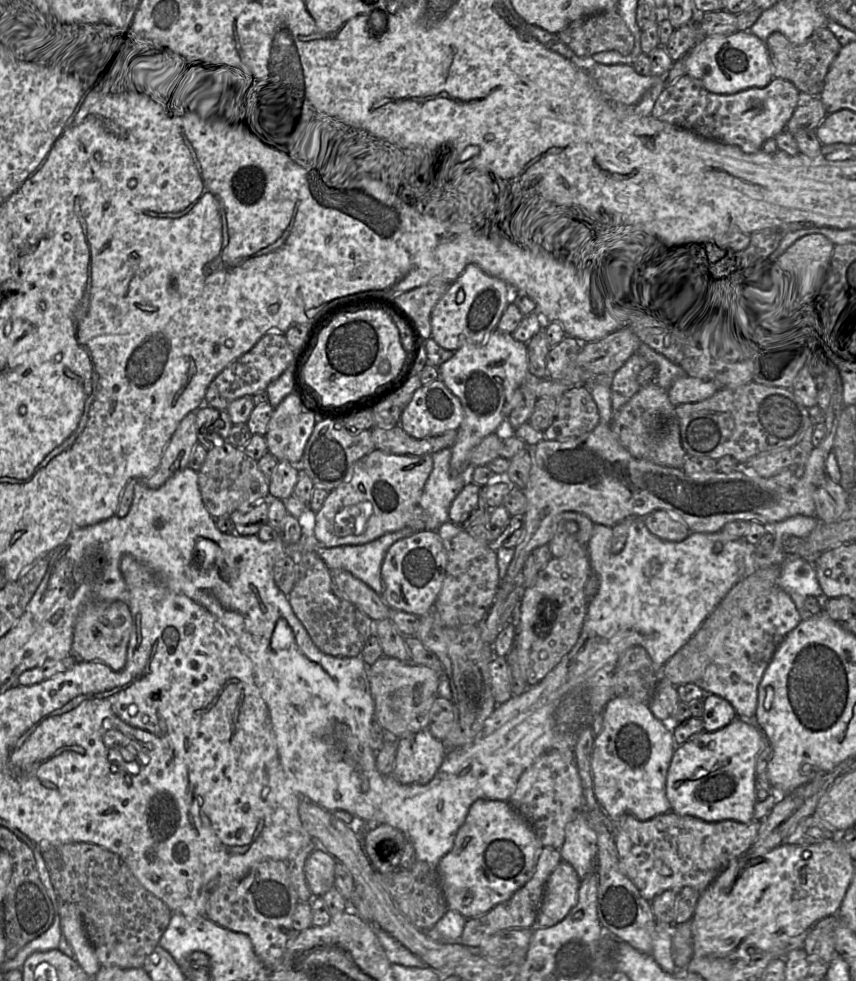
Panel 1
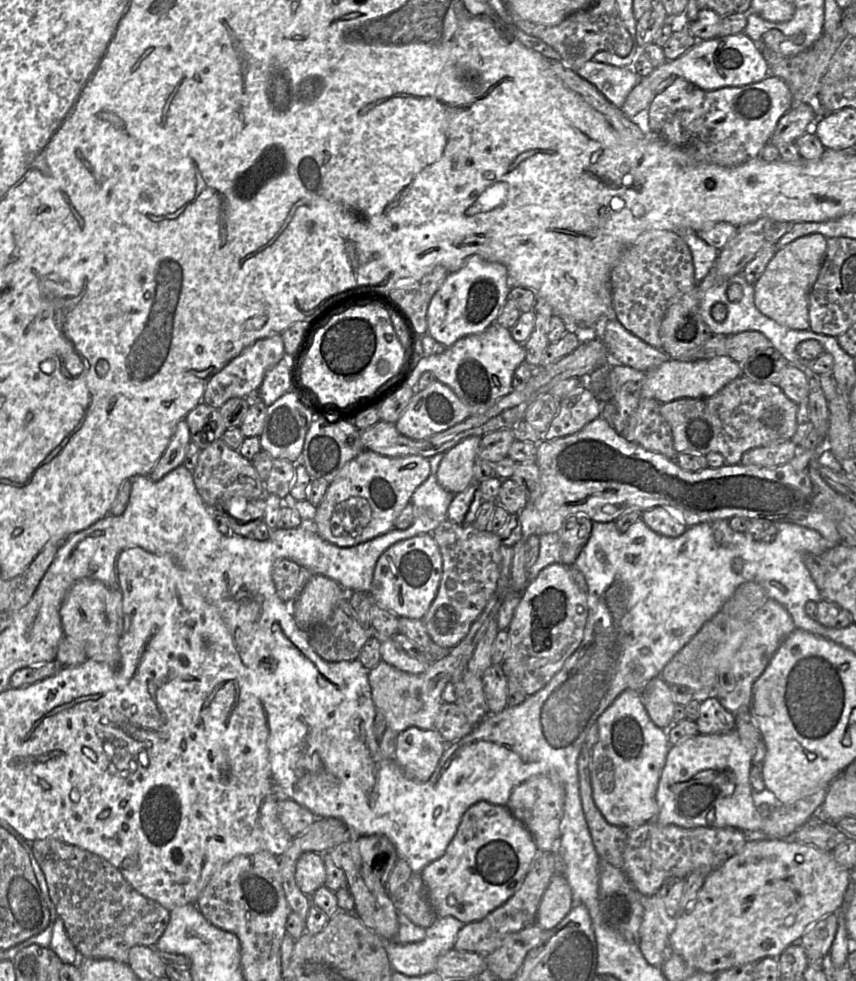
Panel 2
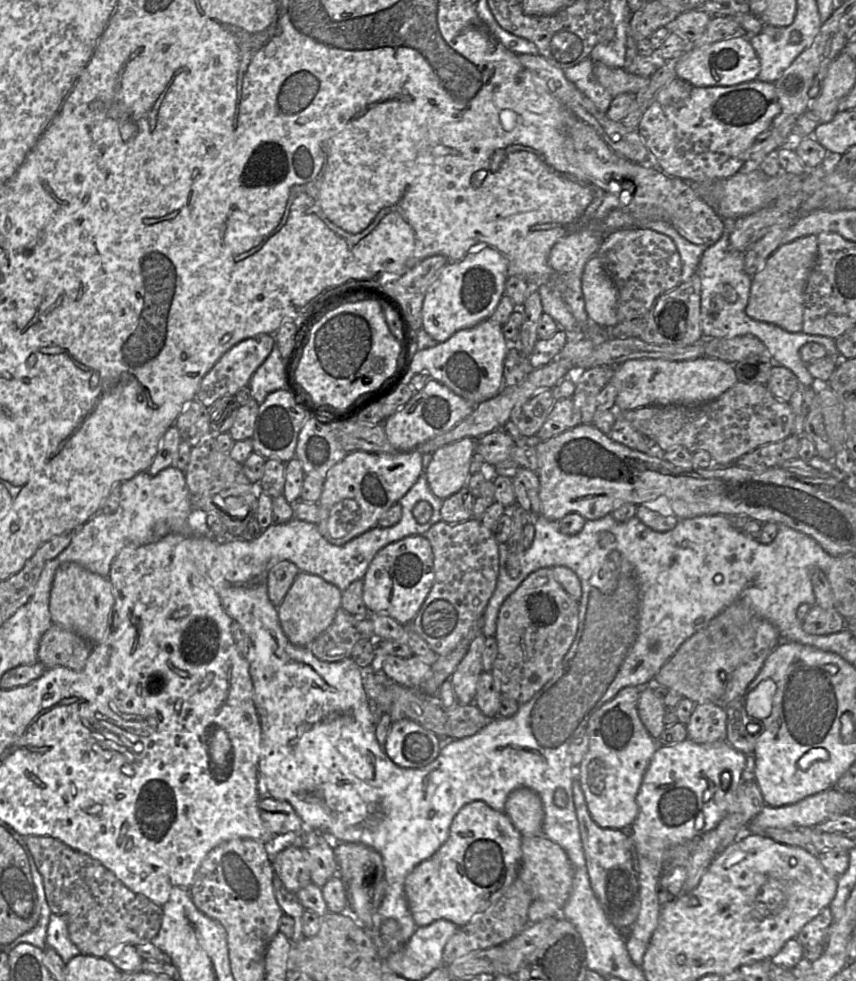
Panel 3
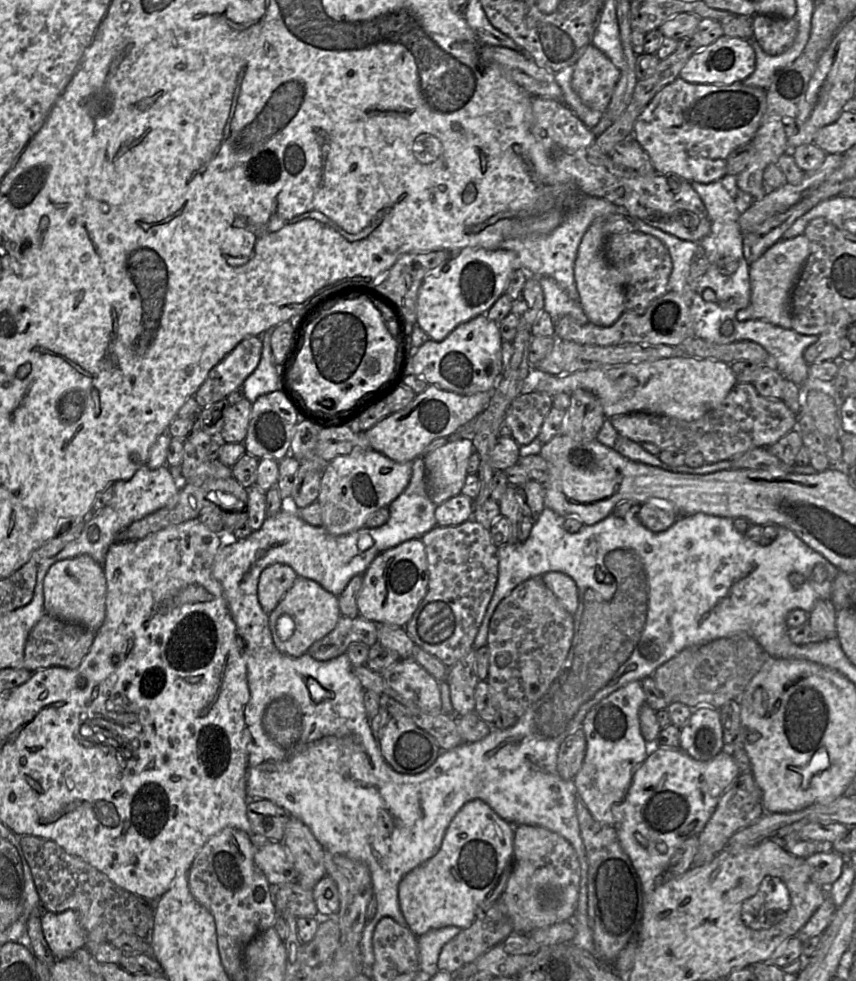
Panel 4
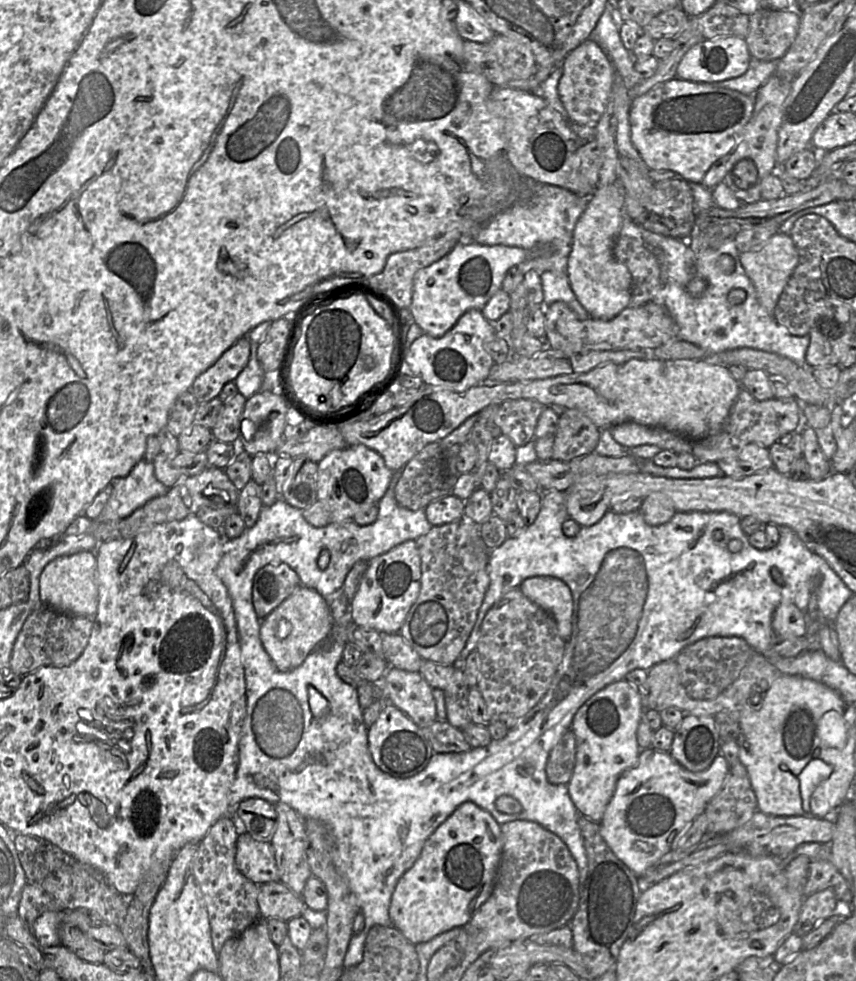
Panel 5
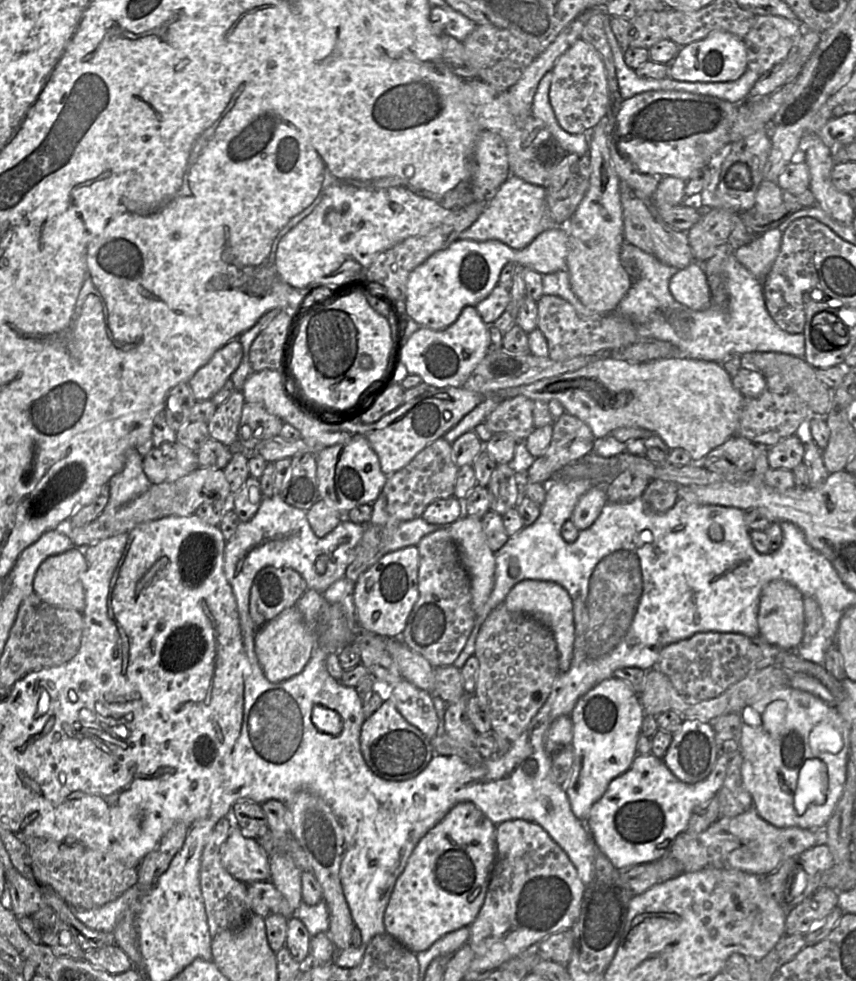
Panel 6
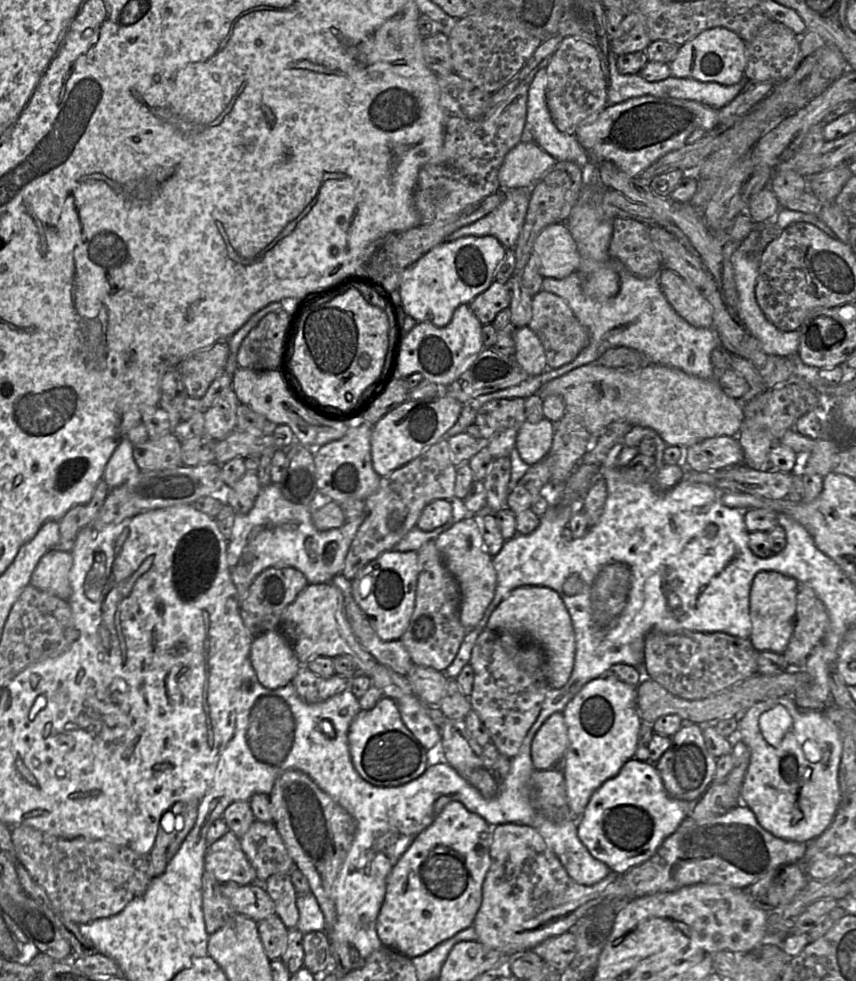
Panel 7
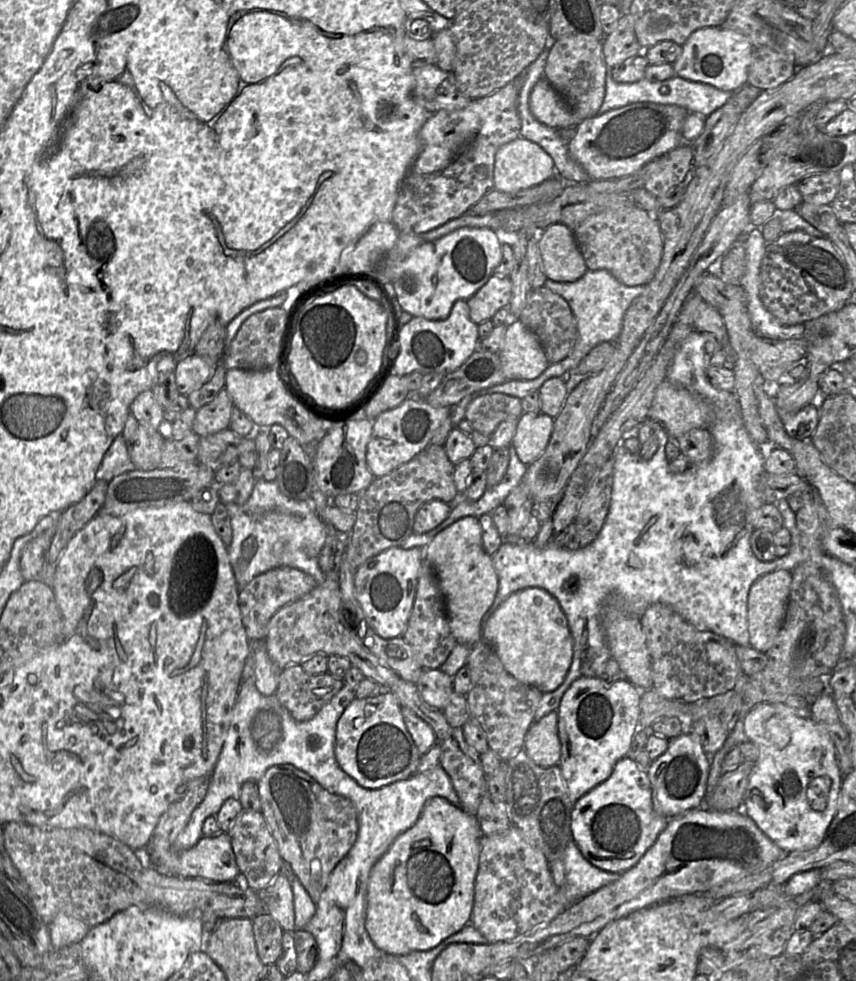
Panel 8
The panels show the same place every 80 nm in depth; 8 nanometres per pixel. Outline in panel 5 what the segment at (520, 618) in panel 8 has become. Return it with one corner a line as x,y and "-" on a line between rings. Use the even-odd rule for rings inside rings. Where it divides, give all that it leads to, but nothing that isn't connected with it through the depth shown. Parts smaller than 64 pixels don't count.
536,576
524,580
519,589
529,600
551,614
559,635
568,642
572,634
573,597
567,584
555,577

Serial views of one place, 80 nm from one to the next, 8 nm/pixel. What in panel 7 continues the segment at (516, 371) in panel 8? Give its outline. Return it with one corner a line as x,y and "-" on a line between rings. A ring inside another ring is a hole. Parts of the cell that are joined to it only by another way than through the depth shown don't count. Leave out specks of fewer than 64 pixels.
528,327
516,328
514,332
514,357
531,376
538,376
547,370
545,350
538,336

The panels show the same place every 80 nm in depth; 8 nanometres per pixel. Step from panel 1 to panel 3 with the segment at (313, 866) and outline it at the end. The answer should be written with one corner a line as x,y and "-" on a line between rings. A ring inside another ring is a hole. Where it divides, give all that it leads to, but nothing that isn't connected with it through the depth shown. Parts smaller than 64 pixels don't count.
289,846
271,855
275,876
278,876
284,887
295,894
311,883
310,858
307,849

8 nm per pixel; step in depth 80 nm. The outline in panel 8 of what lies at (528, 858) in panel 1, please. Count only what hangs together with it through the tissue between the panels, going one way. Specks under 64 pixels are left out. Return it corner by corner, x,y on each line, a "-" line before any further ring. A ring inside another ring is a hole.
444,798
427,800
417,822
395,839
371,869
365,928
377,948
391,955
430,950
470,923
483,838
477,817

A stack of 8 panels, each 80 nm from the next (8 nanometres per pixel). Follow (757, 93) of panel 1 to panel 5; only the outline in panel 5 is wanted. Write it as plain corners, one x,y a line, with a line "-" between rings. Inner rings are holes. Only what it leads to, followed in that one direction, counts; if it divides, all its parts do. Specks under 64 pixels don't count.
674,78
631,101
631,141
649,170
672,171
688,182
700,183
710,167
736,147
752,117
754,107
753,95
709,83

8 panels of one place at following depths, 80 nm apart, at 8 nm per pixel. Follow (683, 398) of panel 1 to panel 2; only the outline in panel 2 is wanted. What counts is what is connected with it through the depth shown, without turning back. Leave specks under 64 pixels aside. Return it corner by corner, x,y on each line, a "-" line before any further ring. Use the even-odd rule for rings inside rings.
728,356
702,358
694,361
670,359
646,372
646,378
640,390
640,398
655,399
661,404
682,398
709,398
739,377
741,377
740,365

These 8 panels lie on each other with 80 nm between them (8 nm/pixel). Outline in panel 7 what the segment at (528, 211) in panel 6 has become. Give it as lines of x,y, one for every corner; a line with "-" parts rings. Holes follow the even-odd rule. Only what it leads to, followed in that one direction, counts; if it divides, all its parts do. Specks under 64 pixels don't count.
522,187
504,190
502,203
484,217
464,226
446,241
453,241
464,236
494,236
506,248
514,248
522,229
531,198
531,188

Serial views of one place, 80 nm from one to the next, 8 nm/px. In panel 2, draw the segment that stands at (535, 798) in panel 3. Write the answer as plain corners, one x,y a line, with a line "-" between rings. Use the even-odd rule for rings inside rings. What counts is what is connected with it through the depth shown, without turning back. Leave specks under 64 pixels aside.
536,775
511,792
506,807
530,832
539,852
557,854
564,800
565,791
559,779
552,779
548,775

